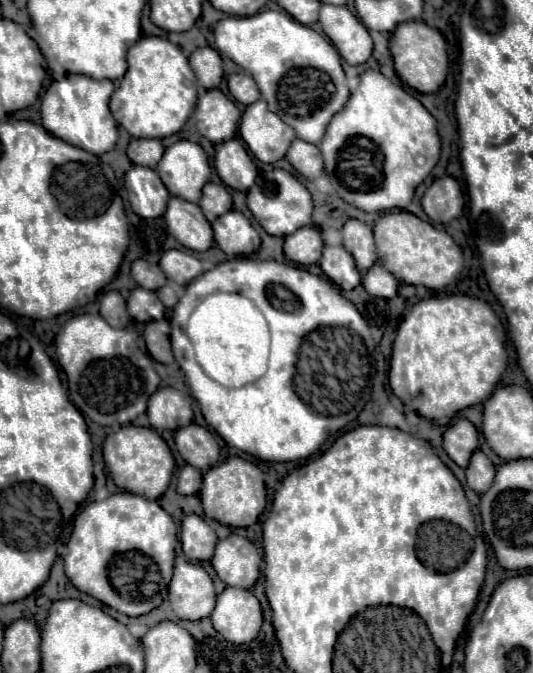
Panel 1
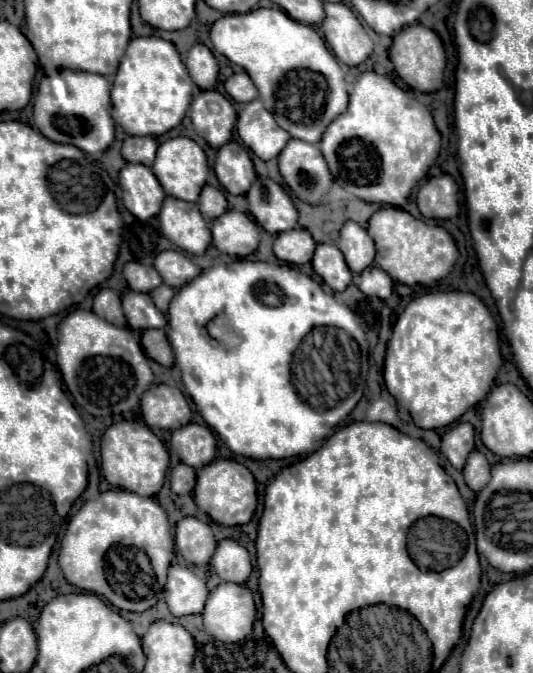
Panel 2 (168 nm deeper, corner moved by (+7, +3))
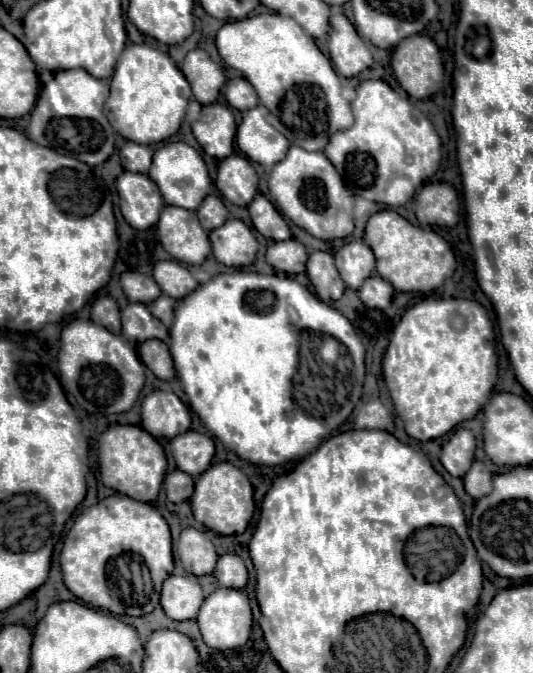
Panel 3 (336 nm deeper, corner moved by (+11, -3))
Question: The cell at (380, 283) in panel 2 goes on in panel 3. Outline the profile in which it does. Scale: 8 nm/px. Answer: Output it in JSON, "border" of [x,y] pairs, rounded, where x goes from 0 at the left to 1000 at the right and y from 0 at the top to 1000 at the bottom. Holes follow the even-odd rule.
{"border":[[[694,410],[672,434],[675,434],[675,446],[687,455],[709,458],[709,461],[724,461],[735,449],[735,437],[739,437],[735,425],[728,419],[720,419],[720,413],[713,413],[713,410]]]}

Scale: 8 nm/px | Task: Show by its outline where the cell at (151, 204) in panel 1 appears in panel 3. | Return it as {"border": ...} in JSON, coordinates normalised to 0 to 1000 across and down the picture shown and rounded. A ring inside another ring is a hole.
{"border":[[[225,259],[218,282],[225,294],[225,315],[248,339],[274,342],[296,330],[308,297],[300,294],[296,276],[274,259]]]}

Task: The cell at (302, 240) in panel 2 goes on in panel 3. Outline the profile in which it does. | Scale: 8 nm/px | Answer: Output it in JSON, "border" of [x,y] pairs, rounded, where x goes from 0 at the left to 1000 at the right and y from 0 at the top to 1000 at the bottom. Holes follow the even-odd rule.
{"border":[[[552,354],[537,360],[514,360],[503,366],[503,374],[499,374],[499,389],[537,407],[570,404],[574,386],[578,386],[574,368]]]}

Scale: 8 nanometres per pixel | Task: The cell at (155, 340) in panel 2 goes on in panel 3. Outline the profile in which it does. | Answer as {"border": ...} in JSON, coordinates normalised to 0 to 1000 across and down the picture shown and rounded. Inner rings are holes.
{"border":[[[274,505],[259,514],[259,529],[263,535],[289,553],[293,562],[300,565],[326,565],[330,550],[323,529],[315,523],[315,514],[300,505]]]}

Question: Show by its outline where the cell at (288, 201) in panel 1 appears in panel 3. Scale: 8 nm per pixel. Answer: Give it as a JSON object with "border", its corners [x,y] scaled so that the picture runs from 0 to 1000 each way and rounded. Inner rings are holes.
{"border":[[[484,288],[469,306],[465,306],[469,324],[477,339],[495,351],[495,354],[510,354],[510,357],[544,357],[544,339],[533,330],[533,324],[525,321],[525,315],[514,309],[514,303],[495,294],[492,288]]]}

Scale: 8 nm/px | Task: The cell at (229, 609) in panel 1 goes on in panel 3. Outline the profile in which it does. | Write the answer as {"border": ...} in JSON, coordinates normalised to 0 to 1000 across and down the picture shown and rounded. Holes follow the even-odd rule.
{"border":[[[435,874],[402,877],[383,892],[383,897],[379,897],[375,909],[371,909],[371,930],[375,930],[383,954],[394,963],[432,966],[432,963],[458,960],[465,954],[469,936],[473,936],[473,906],[469,906],[465,886],[454,877],[435,877]]]}

